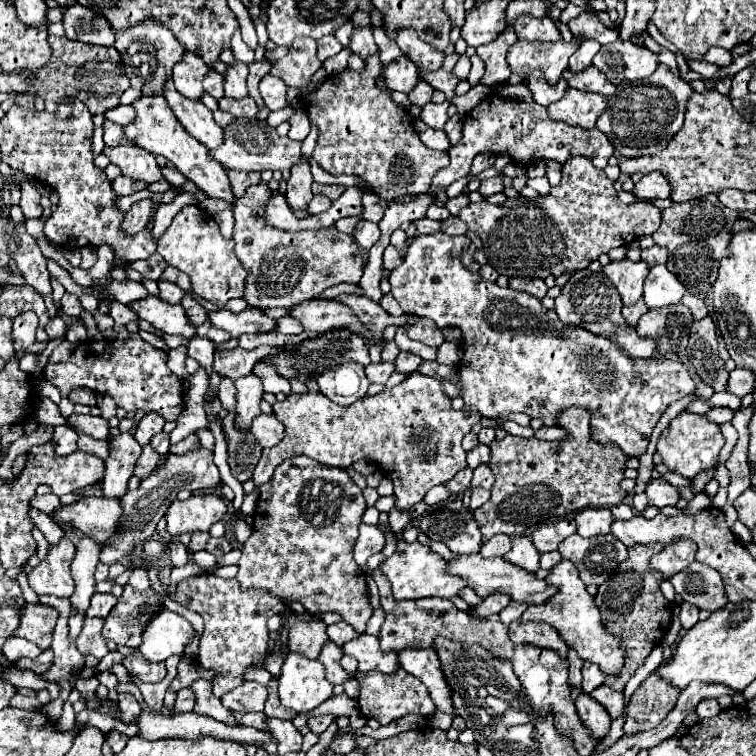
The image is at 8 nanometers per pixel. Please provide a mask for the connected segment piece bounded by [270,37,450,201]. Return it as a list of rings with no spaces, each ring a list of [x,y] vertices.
[[[300,37],[292,43],[288,55],[272,65],[270,73],[282,77],[288,87],[300,91],[310,123],[318,127],[318,141],[312,159],[324,171],[334,175],[360,175],[374,193],[388,201],[406,193],[426,193],[432,177],[448,167],[450,157],[444,151],[428,149],[414,131],[412,115],[406,109],[400,109],[390,95],[376,87],[376,77],[382,66],[379,52],[365,63],[364,73],[346,69],[310,89],[312,73],[318,71],[320,61],[316,57],[316,41]]]

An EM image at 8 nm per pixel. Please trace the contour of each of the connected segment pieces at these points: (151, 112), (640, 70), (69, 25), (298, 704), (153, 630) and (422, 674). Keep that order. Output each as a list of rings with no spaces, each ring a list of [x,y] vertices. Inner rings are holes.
[[[156,95],[156,97],[140,97],[132,103],[134,111],[136,111],[136,119],[128,125],[124,125],[124,135],[128,141],[132,141],[134,145],[152,151],[154,155],[164,155],[168,161],[172,161],[176,165],[176,169],[186,175],[186,179],[194,181],[204,193],[208,193],[208,197],[216,197],[216,199],[226,199],[232,201],[232,189],[226,177],[224,167],[210,157],[208,147],[204,147],[200,141],[192,139],[184,127],[180,127],[180,121],[176,121],[176,115],[172,115],[172,109],[168,107],[164,95]]]
[[[614,41],[604,45],[592,61],[614,85],[636,81],[652,75],[658,67],[658,55],[630,41]]]
[[[74,3],[64,11],[64,27],[66,27],[66,37],[90,45],[114,45],[114,33],[108,27],[108,21],[94,13],[88,7],[82,7]]]
[[[288,653],[278,677],[278,695],[284,707],[304,713],[332,697],[332,683],[326,681],[320,661]]]
[[[160,607],[142,631],[142,647],[138,651],[148,661],[164,661],[170,655],[180,655],[192,635],[194,629],[182,615]]]
[[[404,649],[400,651],[400,665],[416,675],[430,691],[430,697],[438,711],[456,717],[456,709],[452,703],[452,689],[444,677],[440,659],[432,649]]]

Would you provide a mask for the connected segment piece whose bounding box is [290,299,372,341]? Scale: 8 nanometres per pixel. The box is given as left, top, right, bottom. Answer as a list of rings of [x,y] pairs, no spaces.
[[[308,299],[290,307],[290,317],[300,321],[304,331],[324,333],[330,329],[350,329],[372,341],[372,335],[362,327],[350,307],[332,299]]]

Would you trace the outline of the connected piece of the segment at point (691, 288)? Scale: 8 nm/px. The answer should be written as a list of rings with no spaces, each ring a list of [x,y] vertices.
[[[706,195],[700,199],[672,203],[672,207],[662,211],[662,225],[654,233],[654,243],[668,249],[668,271],[672,271],[688,293],[708,299],[712,285],[718,279],[718,267],[722,257],[728,255],[728,245],[732,239],[732,225],[740,219],[738,211],[724,207],[716,195]]]

